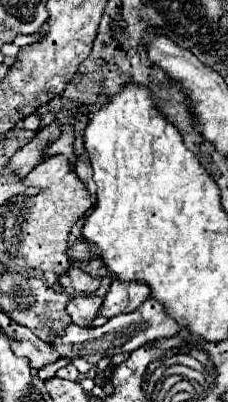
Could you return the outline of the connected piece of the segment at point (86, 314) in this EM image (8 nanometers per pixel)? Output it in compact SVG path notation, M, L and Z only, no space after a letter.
M83 294L83 296L75 296L69 304L67 304L67 312L71 316L71 320L77 326L87 326L93 328L93 318L97 316L97 310L101 308L101 298L95 294Z

